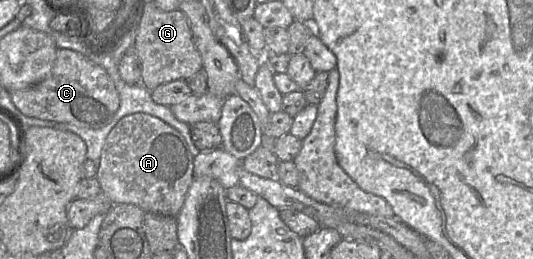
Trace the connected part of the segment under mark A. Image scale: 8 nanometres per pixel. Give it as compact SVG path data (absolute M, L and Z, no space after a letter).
M134 113L123 117L107 136L96 177L113 204L134 204L145 212L177 217L194 179L194 158L175 128L155 116Z

